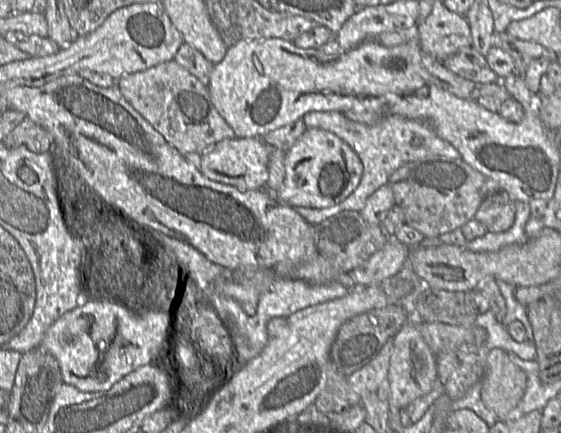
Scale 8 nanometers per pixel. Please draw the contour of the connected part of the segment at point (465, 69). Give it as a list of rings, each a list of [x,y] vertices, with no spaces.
[[[467,47],[442,62],[452,73],[477,83],[499,82],[498,76],[489,67],[486,57],[472,47]]]

